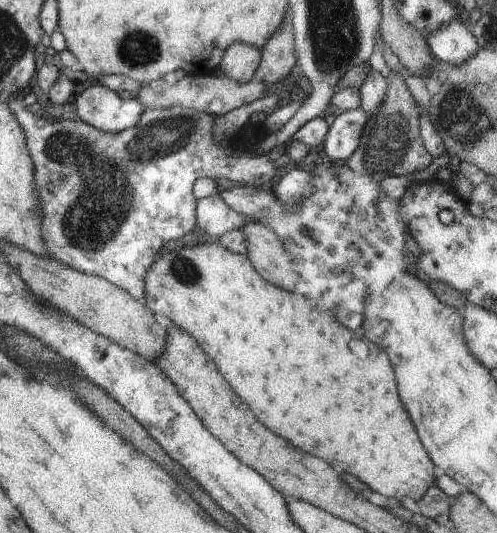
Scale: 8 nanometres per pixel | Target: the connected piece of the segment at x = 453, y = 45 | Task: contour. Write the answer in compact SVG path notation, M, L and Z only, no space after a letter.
M461 19L454 20L450 24L442 24L438 30L434 30L428 36L427 43L435 58L452 66L466 62L480 49L474 34L461 22Z

